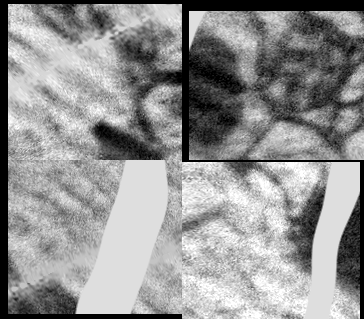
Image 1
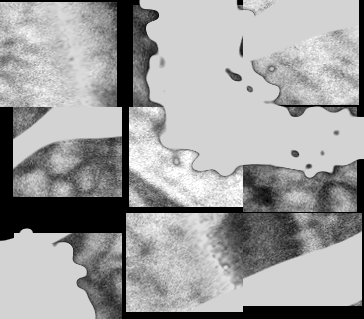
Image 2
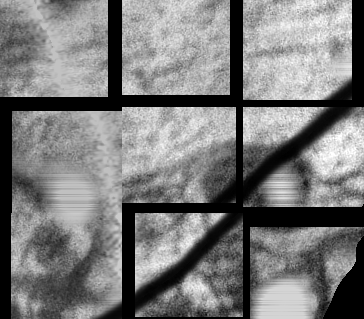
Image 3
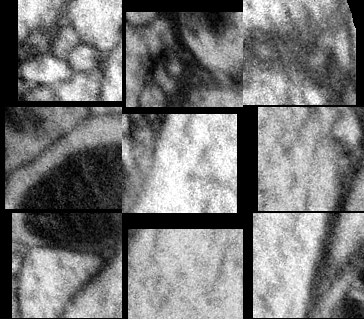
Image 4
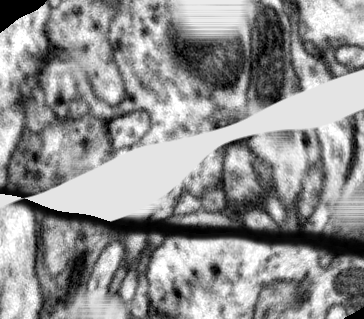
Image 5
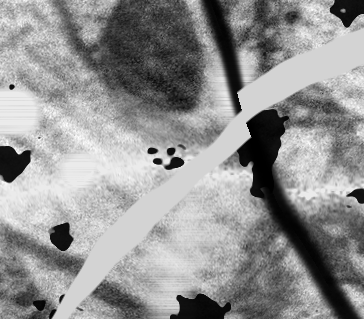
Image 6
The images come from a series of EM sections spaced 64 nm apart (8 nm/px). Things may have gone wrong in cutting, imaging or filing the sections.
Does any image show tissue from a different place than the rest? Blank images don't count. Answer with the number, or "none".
5

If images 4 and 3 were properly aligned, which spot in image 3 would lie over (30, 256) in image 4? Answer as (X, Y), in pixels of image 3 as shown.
(328, 172)

